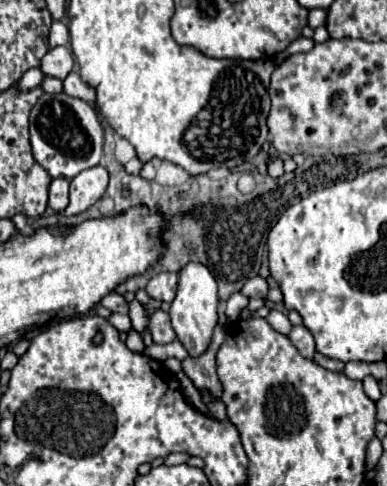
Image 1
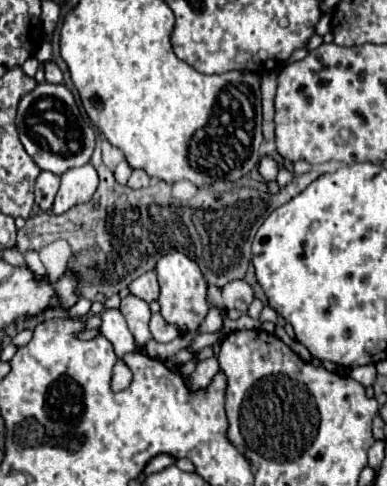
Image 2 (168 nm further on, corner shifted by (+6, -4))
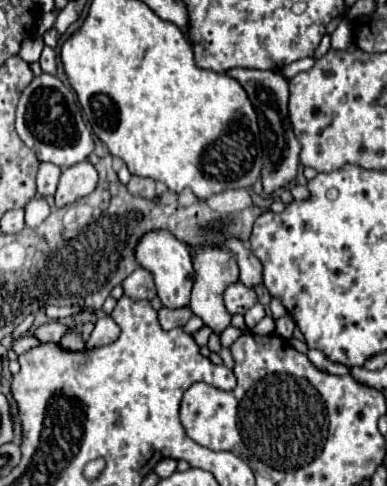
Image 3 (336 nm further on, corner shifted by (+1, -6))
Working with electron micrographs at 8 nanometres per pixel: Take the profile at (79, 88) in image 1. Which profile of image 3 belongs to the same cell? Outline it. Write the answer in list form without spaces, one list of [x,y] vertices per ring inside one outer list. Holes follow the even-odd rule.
[[[45,46],[42,53],[41,59],[39,59],[39,65],[45,73],[51,73],[55,75],[57,73],[57,53],[54,48]]]

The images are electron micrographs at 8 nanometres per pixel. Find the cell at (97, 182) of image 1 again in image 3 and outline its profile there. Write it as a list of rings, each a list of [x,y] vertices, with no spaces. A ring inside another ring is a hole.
[[[81,161],[73,167],[67,167],[61,173],[59,187],[55,191],[55,205],[65,207],[77,199],[89,195],[97,185],[97,171],[89,161]]]

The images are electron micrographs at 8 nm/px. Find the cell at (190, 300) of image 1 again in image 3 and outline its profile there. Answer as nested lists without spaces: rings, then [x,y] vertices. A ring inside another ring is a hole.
[[[163,229],[147,231],[147,235],[143,235],[143,239],[139,239],[135,247],[135,259],[143,269],[147,269],[153,275],[157,295],[165,307],[177,309],[177,307],[189,305],[189,295],[193,287],[193,281],[191,281],[193,261],[191,261],[191,251],[183,241],[175,239],[171,231],[163,231]]]

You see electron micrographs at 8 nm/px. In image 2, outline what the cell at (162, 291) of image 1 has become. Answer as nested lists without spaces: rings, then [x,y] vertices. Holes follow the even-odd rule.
[[[148,271],[148,273],[140,275],[134,283],[130,283],[130,293],[132,293],[132,291],[134,291],[136,297],[144,299],[146,303],[156,301],[156,299],[158,299],[158,293],[160,293],[156,273],[154,273],[154,271]]]

